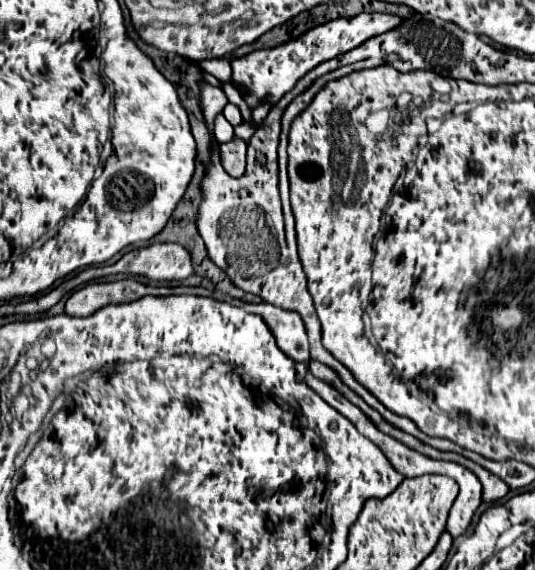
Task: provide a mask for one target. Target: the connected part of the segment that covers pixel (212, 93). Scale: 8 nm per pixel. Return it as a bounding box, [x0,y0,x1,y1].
[201,83,227,127]

